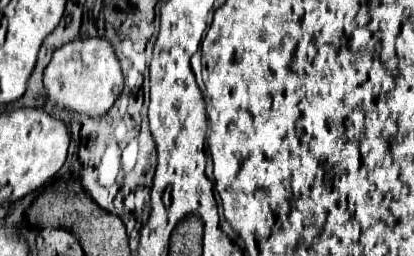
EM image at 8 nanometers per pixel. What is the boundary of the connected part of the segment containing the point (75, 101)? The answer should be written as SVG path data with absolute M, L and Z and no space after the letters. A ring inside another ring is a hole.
M87 38L87 40L73 40L61 46L49 66L45 68L45 88L47 98L57 106L67 110L87 114L87 116L101 116L105 114L119 94L123 92L123 74L119 58L107 38Z

